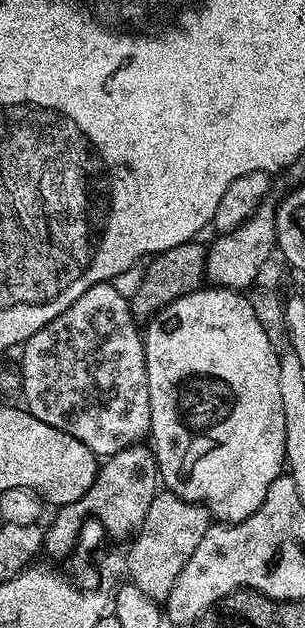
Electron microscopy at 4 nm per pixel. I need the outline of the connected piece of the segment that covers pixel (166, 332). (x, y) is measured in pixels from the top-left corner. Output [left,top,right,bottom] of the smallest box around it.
[144,286,286,524]

